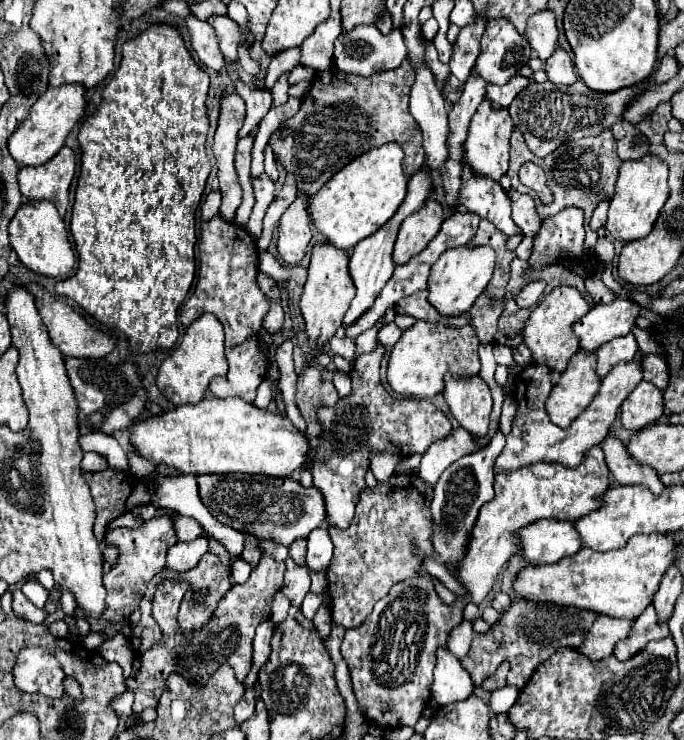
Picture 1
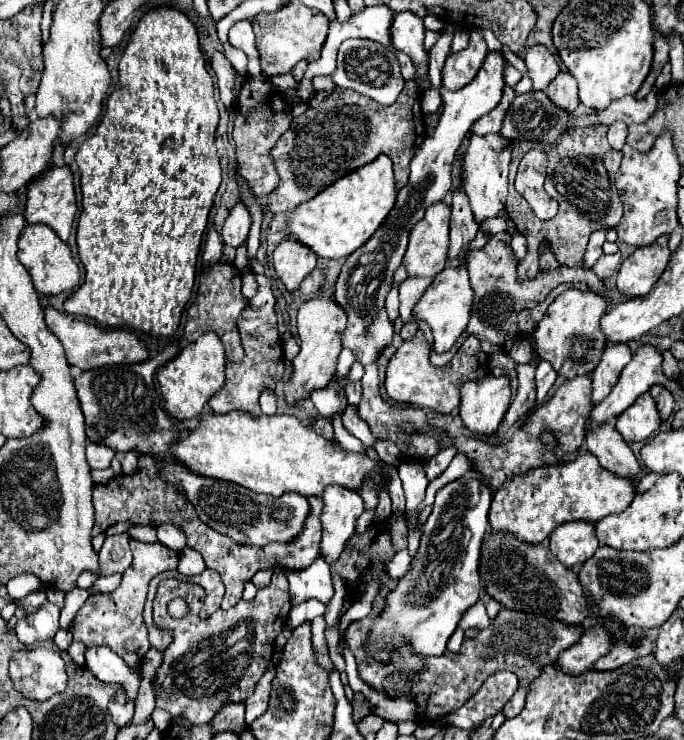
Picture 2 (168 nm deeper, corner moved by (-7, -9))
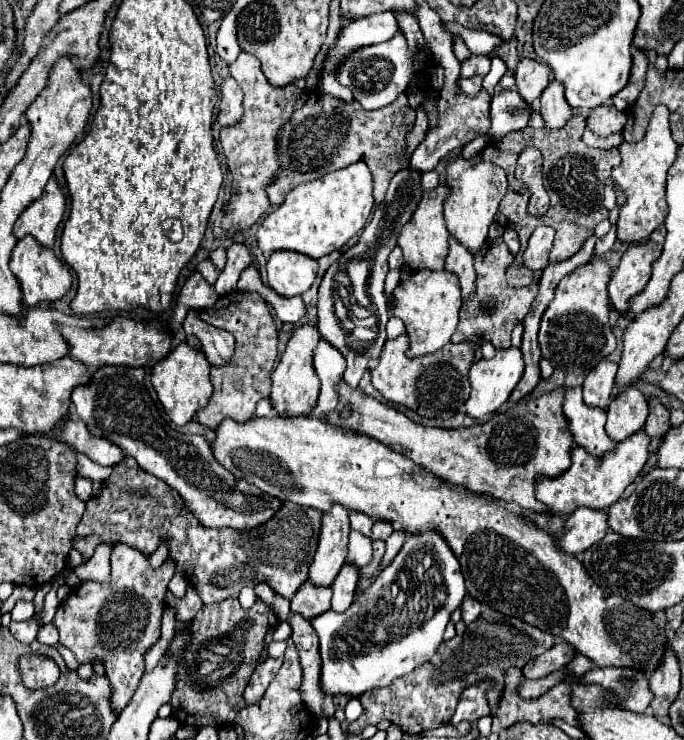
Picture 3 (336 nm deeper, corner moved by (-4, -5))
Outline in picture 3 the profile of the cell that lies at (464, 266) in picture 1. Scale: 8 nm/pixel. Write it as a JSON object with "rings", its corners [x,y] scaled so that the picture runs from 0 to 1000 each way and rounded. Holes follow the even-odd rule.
{"rings":[[[611,366],[582,382],[582,388],[573,393],[573,407],[573,426],[591,434],[594,453],[599,455],[599,482],[635,477],[658,461],[670,439],[670,420],[675,415],[667,372],[658,372],[658,366]]]}

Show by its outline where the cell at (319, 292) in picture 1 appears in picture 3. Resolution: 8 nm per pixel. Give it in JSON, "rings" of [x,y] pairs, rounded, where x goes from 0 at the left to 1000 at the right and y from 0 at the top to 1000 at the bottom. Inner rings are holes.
{"rings":[[[444,439],[444,442],[436,442],[421,466],[418,466],[418,474],[412,477],[395,515],[398,515],[398,523],[395,523],[395,547],[398,553],[409,561],[409,564],[453,564],[459,550],[462,550],[462,542],[465,542],[465,531],[468,531],[468,518],[465,518],[465,507],[453,491],[456,485],[456,477],[459,477],[459,464],[465,464],[465,447],[459,447],[459,439]]]}

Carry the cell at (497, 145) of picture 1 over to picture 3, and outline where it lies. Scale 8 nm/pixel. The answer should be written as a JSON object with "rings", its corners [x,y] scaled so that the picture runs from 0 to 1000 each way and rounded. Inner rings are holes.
{"rings":[[[667,209],[652,228],[652,247],[661,253],[658,266],[649,274],[649,293],[652,307],[658,318],[681,334],[681,339],[696,347],[713,320],[713,309],[722,301],[722,288],[728,282],[728,274],[734,264],[743,258],[740,236],[731,226],[722,226],[719,220],[699,218],[699,209],[690,215],[675,215]]]}

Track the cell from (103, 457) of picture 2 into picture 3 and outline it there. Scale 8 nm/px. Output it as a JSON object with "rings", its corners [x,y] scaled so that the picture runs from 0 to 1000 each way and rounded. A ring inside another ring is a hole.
{"rings":[[[114,612],[114,615],[111,615],[111,639],[114,639],[114,645],[135,647],[136,665],[133,672],[142,672],[149,658],[149,654],[145,653],[155,650],[155,645],[164,639],[164,634],[161,634],[161,631],[149,631],[149,628],[143,628],[143,626],[132,623],[126,615]]]}

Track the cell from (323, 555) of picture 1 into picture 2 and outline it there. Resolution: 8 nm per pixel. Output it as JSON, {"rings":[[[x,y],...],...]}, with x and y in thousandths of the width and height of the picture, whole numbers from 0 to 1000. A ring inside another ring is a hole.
{"rings":[[[466,753],[458,764],[440,772],[417,769],[402,764],[402,774],[414,774],[420,780],[423,793],[425,793],[425,815],[443,815],[449,809],[469,809],[478,815],[487,807],[487,788],[484,788],[484,774],[481,774],[481,761],[475,753]]]}

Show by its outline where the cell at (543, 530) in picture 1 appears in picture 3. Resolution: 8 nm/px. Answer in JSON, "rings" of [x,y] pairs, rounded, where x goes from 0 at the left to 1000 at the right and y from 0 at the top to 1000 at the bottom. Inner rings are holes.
{"rings":[[[845,685],[827,704],[822,726],[813,726],[813,734],[822,745],[842,750],[857,745],[868,734],[874,734],[889,718],[889,699],[886,691]]]}

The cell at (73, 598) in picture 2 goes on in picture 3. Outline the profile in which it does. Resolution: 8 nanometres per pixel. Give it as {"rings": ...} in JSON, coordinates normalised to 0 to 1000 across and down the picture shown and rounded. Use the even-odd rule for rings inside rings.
{"rings":[[[73,842],[73,845],[67,845],[67,847],[61,847],[61,850],[56,853],[53,866],[58,866],[61,872],[82,872],[82,866],[85,866],[85,853],[79,853],[79,847],[76,847],[76,842]]]}

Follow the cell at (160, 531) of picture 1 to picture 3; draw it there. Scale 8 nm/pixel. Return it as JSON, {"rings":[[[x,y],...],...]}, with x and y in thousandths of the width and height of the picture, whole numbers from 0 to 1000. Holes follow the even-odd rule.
{"rings":[[[167,736],[161,750],[161,785],[120,785],[88,815],[76,836],[88,858],[88,872],[99,874],[114,896],[149,896],[164,923],[161,957],[177,962],[190,949],[211,909],[211,882],[234,861],[234,836],[240,826],[243,791],[254,777],[254,761],[246,755],[234,769],[216,764],[216,750],[193,739]]]}

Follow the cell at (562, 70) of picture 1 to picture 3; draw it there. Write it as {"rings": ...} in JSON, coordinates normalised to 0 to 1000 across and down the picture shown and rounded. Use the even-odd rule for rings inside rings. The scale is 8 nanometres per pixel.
{"rings":[[[804,109],[804,115],[792,123],[789,139],[792,139],[789,155],[795,161],[795,172],[804,177],[822,174],[836,155],[836,145],[827,139],[827,131],[822,128],[822,112],[816,109]]]}

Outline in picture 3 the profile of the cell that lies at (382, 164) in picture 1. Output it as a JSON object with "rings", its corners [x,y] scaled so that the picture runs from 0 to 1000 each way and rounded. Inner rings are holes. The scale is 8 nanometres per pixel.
{"rings":[[[523,218],[462,245],[430,253],[418,264],[418,272],[389,291],[374,312],[374,328],[386,345],[415,336],[468,350],[488,336],[500,336],[535,304],[544,277],[544,236],[538,226]]]}

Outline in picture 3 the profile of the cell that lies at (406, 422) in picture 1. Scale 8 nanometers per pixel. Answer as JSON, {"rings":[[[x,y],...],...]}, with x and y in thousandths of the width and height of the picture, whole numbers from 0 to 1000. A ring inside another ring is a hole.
{"rings":[[[488,682],[471,696],[471,718],[459,758],[453,764],[453,788],[462,793],[482,793],[500,769],[509,750],[512,704],[509,691]]]}

